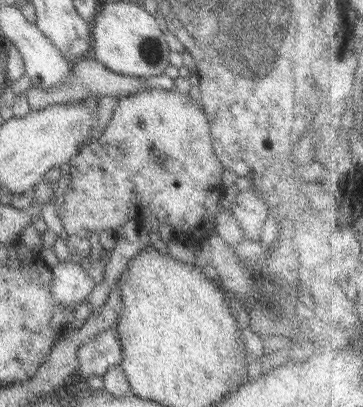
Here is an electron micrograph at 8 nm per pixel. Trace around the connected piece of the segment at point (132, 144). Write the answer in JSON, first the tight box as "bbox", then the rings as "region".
{"bbox":[57,88,223,247],"region":[[[152,88],[118,97],[112,116],[98,139],[86,144],[74,159],[70,159],[69,185],[57,212],[68,239],[76,237],[84,240],[88,234],[100,233],[101,230],[116,232],[123,222],[132,219],[142,225],[146,216],[174,228],[173,239],[187,247],[194,242],[191,230],[204,228],[205,225],[212,230],[216,213],[221,211],[220,177],[223,170],[212,154],[209,125],[199,103],[178,91]]]}

